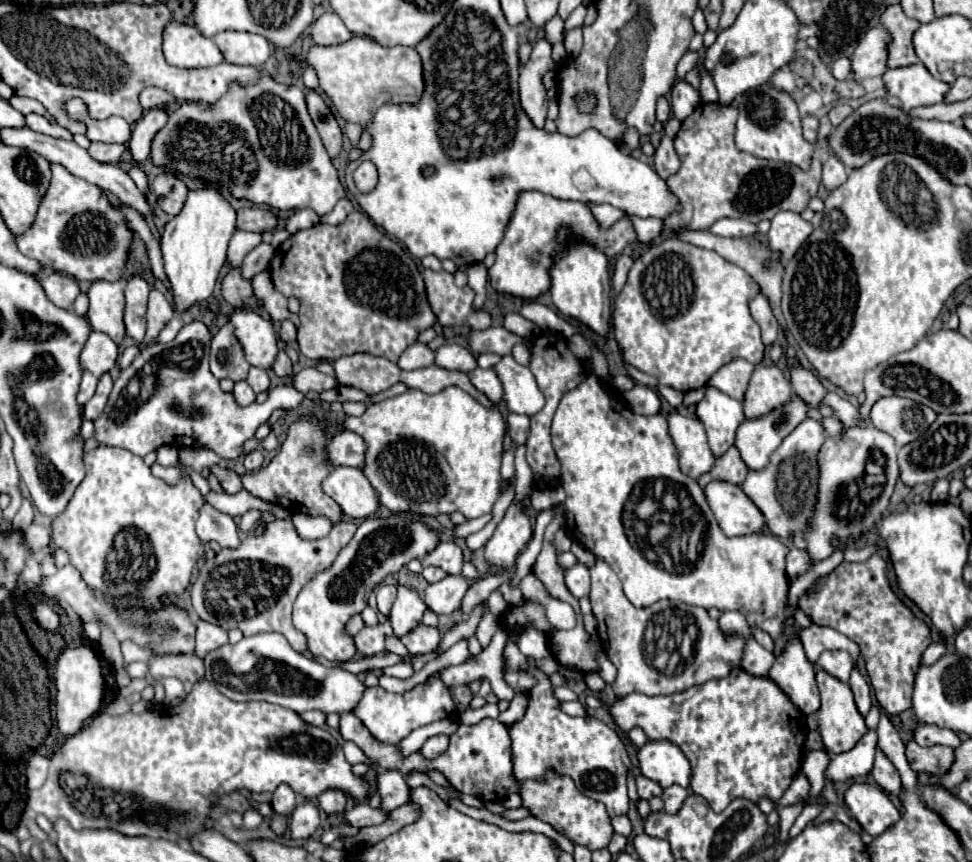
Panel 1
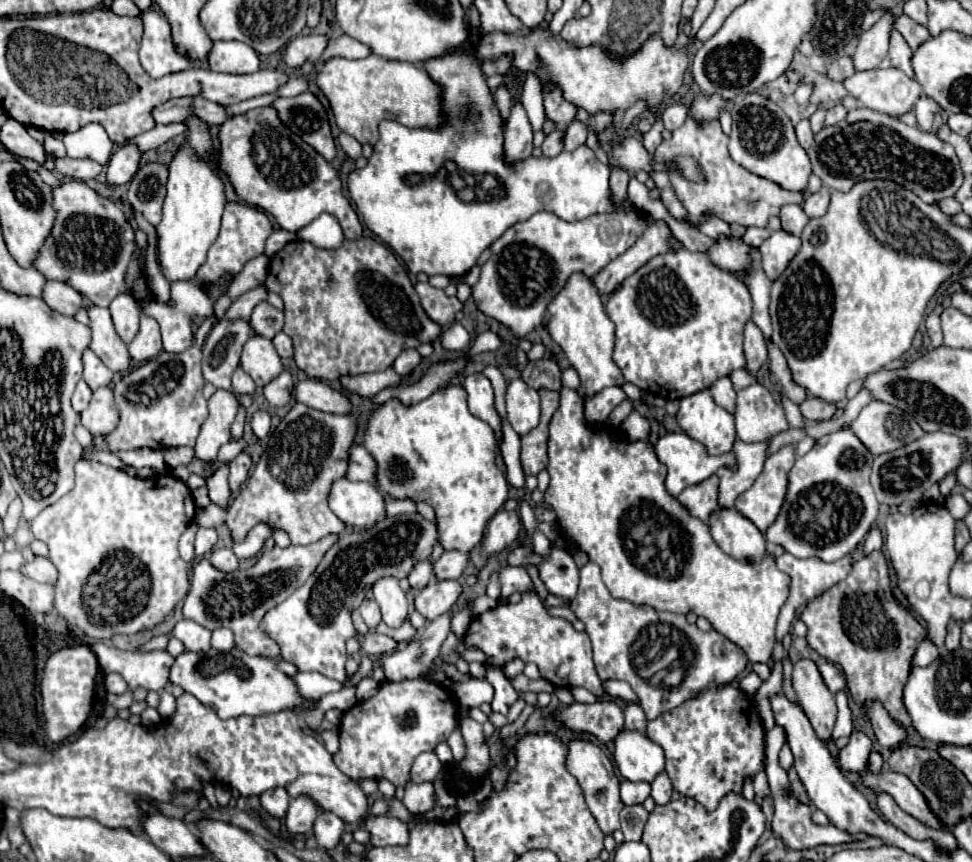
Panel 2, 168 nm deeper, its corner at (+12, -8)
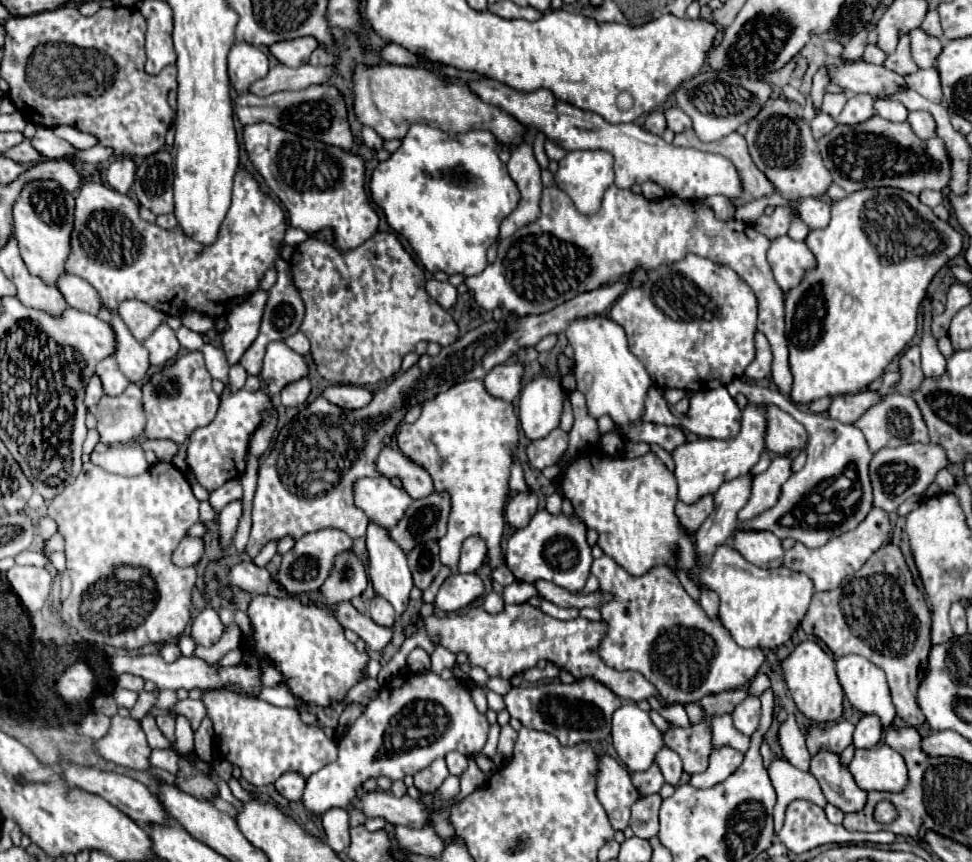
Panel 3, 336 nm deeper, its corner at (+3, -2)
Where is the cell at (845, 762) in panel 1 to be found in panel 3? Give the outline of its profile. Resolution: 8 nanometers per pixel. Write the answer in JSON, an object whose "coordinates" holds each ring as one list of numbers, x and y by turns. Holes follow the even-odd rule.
{"coordinates":[[865,715,857,725,855,725,855,733,853,733,853,745,857,749,871,749,879,743,883,733,881,723,877,721,877,717,873,715]]}

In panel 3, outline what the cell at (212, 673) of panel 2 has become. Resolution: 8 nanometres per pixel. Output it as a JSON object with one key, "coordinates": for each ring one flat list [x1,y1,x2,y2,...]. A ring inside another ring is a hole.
{"coordinates":[[115,655,111,657,111,669,115,675,121,675,121,673,133,673,133,675,139,675,143,679,151,679,159,689,201,689,201,691,207,691,207,689,227,689,231,687,237,695,241,697,257,697,263,689,263,683,261,683,261,671,247,665,247,663,237,663,237,665,229,665,229,667,221,667,219,663,207,663,203,661,201,657,197,655,191,655,191,657,179,657,175,663,165,663,161,661,159,655]]}

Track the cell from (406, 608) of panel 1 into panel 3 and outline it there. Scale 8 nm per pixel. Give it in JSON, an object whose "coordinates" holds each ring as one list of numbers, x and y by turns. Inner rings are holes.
{"coordinates":[[369,523,367,527,367,553,369,553,369,579,373,583,373,589,377,591,377,595,385,597,395,607,397,615,403,615,407,611,409,593,413,589,413,577,405,553,399,549,399,545,393,545,393,541,389,541,387,529,381,529,379,525,373,523]]}

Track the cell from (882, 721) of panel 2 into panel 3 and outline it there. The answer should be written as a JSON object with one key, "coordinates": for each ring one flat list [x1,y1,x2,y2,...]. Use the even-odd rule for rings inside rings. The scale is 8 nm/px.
{"coordinates":[[845,655,835,661,839,683,851,705,863,713,877,715,883,727,893,725,897,711,885,683,885,673,859,655]]}

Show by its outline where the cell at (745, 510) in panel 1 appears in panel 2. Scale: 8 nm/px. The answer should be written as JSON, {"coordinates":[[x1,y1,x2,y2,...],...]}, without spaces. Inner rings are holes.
{"coordinates":[[718,509,710,515,710,533,718,547,740,561,758,563,766,553,766,539,758,527,736,509]]}

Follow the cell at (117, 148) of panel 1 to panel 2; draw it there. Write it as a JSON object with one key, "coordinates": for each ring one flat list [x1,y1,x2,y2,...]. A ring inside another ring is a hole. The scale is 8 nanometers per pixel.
{"coordinates":[[58,159,56,161,56,171,64,177,70,179,80,179,80,181,90,181,96,179,102,173,102,165,92,161,92,159]]}

